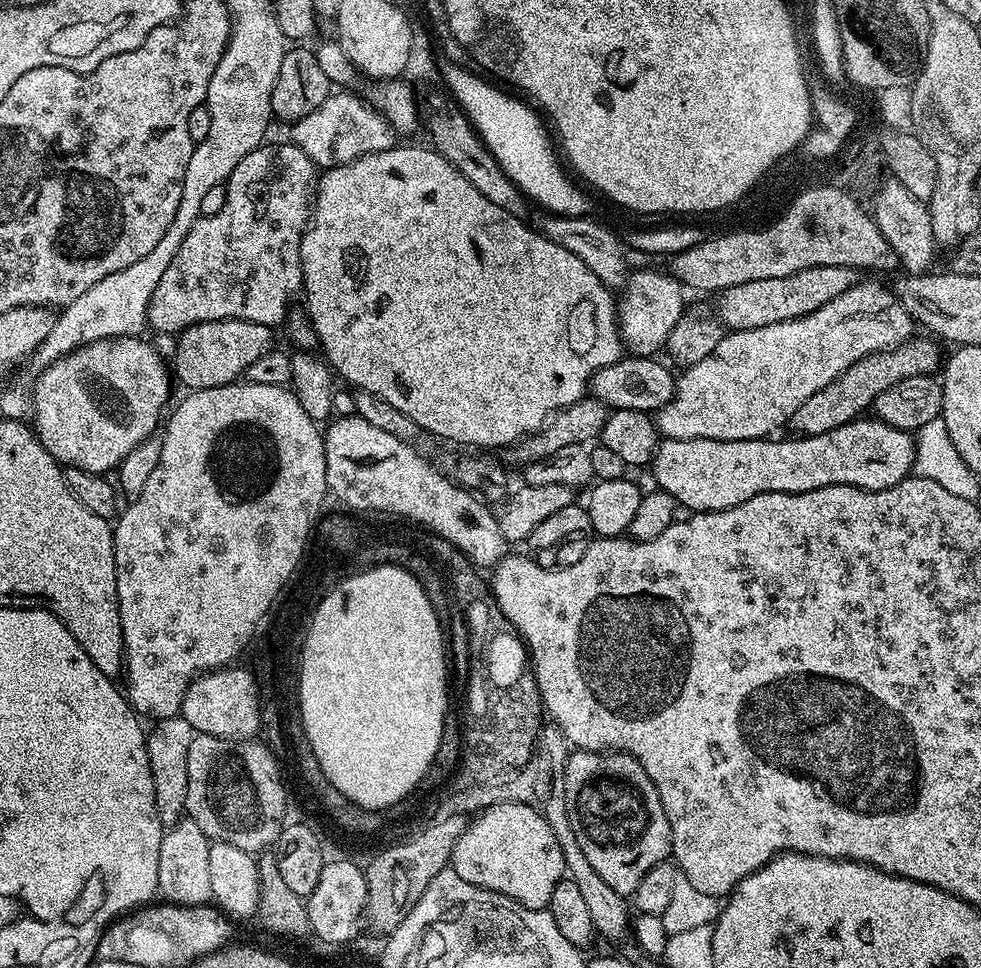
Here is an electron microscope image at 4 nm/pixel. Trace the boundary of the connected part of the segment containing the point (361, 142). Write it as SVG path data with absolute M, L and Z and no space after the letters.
M340 90L328 97L318 110L310 110L306 118L291 125L291 143L297 144L312 163L327 170L336 164L345 164L357 160L371 152L385 152L398 144L398 133L390 127L380 113L373 110L371 103L359 100L356 96L347 96L347 91Z

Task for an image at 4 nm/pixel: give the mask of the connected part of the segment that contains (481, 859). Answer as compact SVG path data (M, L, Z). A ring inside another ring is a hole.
M518 802L489 803L486 808L454 842L450 866L458 878L474 886L501 892L527 908L547 909L554 886L565 879L566 873L562 846L558 846L558 838L550 830L543 811Z

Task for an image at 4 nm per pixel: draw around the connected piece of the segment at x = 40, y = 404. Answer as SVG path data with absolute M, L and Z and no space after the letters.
M117 336L114 340L95 340L92 344L84 344L81 348L74 349L73 352L68 353L67 356L62 357L60 360L47 365L37 376L40 377L37 378L36 385L31 385L30 388L30 420L34 425L36 436L40 439L40 444L55 458L57 464L61 466L77 468L83 472L98 472L101 474L111 473L111 468L112 471L119 469L120 463L124 461L132 450L144 443L145 440L153 439L157 435L158 429L162 424L162 417L169 407L168 395L172 392L172 384L174 385L169 365L167 368L164 365L163 358L140 336Z

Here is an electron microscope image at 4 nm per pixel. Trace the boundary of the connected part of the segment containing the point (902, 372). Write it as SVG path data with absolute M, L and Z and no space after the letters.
M913 335L905 344L898 344L885 352L872 352L866 358L854 362L850 370L822 386L818 394L810 394L810 398L806 398L806 402L802 402L798 410L794 410L790 421L790 428L796 431L793 433L800 436L826 434L838 426L850 423L851 420L863 417L867 413L864 411L867 408L869 411L875 405L876 396L882 394L882 390L887 390L889 386L894 386L894 382L902 382L902 378L918 378L939 373L942 368L941 341L931 335L923 335Z

